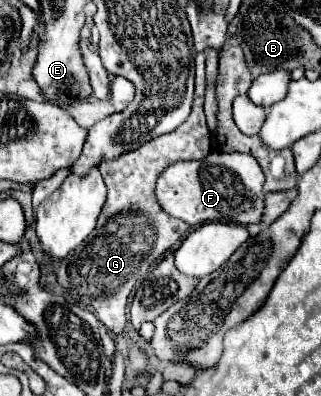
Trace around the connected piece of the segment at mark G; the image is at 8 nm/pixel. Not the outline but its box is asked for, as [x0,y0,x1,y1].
[55,52,211,333]

